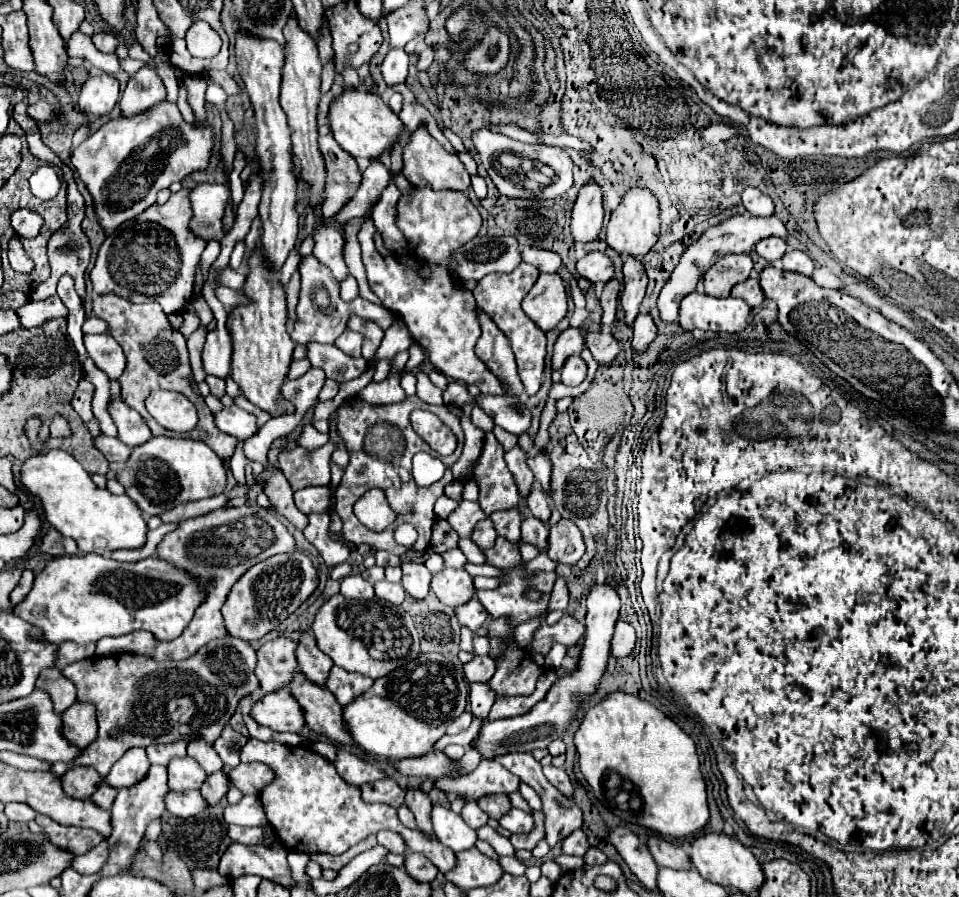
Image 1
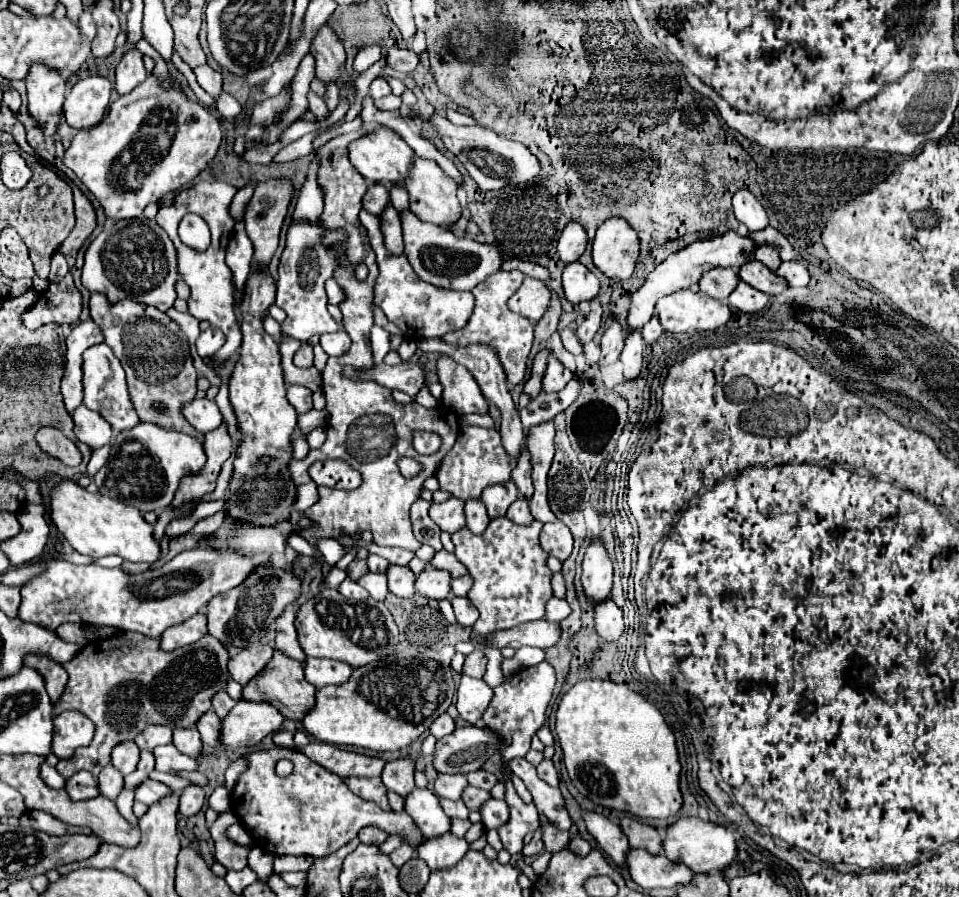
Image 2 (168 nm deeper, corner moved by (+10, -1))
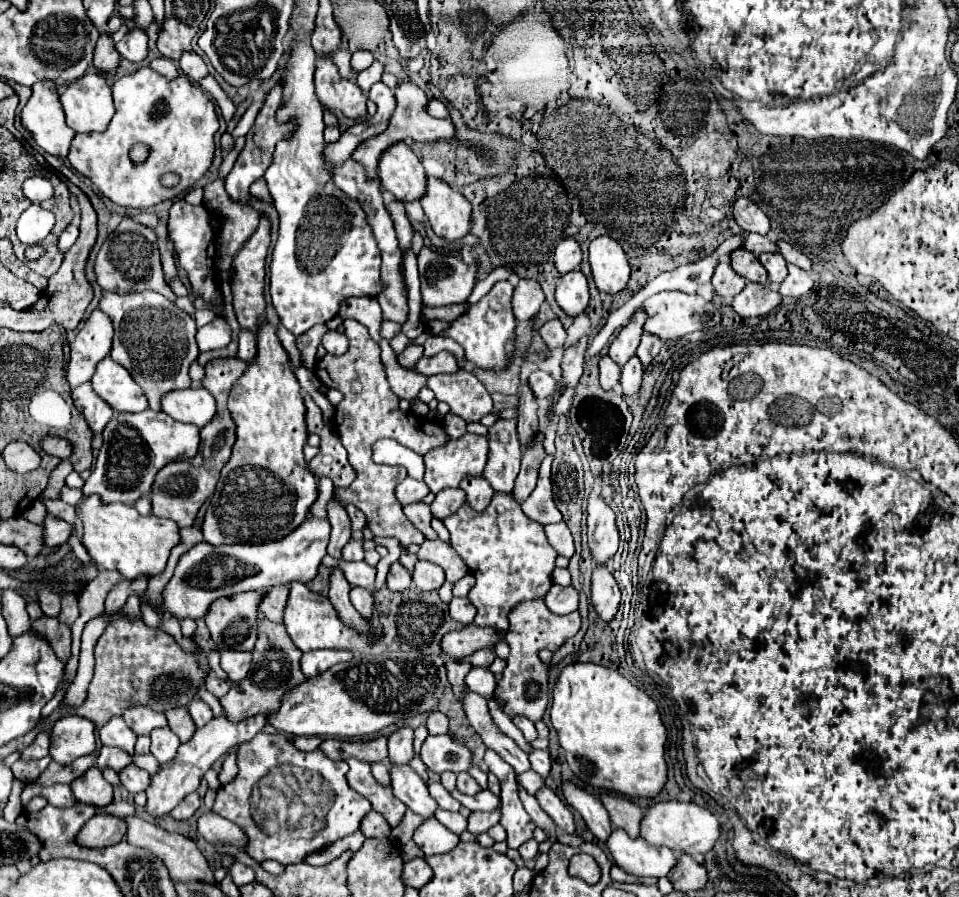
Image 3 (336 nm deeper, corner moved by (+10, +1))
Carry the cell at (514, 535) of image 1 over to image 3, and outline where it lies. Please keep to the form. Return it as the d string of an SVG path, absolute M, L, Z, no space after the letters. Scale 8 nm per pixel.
M498 420L488 428L486 480L496 492L512 492L520 470L522 446L516 434L516 420Z

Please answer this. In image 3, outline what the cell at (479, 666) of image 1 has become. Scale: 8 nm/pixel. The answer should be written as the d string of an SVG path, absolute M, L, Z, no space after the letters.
M482 648L482 650L474 652L474 654L468 658L468 662L470 662L472 666L482 666L482 668L486 668L486 666L490 666L490 664L494 662L494 658L496 658L496 654L494 654L492 648Z

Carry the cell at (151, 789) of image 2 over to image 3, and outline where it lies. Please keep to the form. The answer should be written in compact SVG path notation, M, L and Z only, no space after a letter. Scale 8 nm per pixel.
M128 764L126 768L122 768L118 772L118 776L120 776L122 786L132 794L144 792L148 788L148 784L150 784L150 774L146 770L138 768L136 764Z

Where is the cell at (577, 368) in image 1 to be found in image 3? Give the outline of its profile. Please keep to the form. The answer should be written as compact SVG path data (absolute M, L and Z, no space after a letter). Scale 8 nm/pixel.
M536 370L536 372L532 372L528 376L528 386L532 388L532 392L534 392L534 396L538 400L544 400L544 398L548 398L556 390L558 384L556 384L556 380L548 372Z

